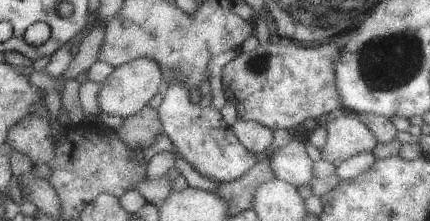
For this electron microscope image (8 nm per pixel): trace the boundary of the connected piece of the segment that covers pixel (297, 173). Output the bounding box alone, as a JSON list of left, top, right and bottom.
[267,137,314,188]

